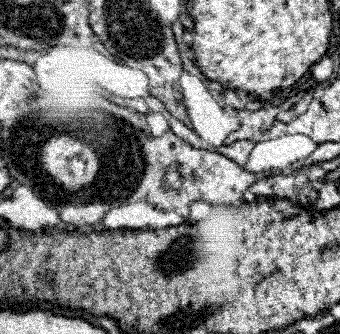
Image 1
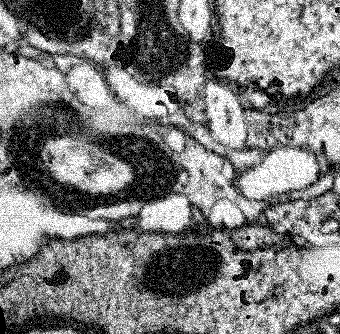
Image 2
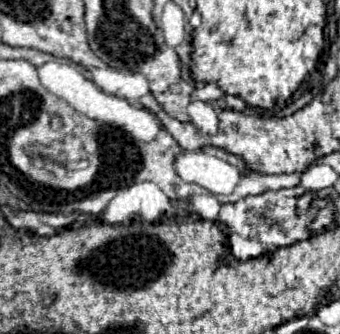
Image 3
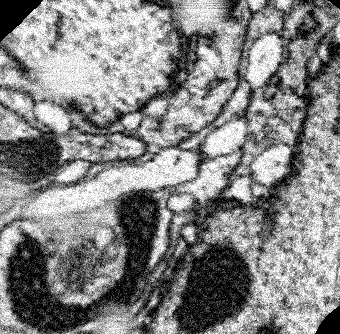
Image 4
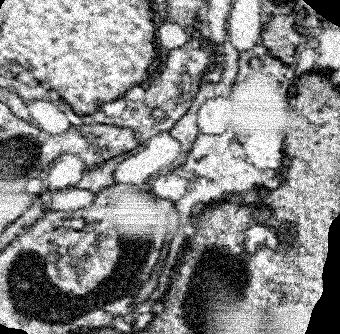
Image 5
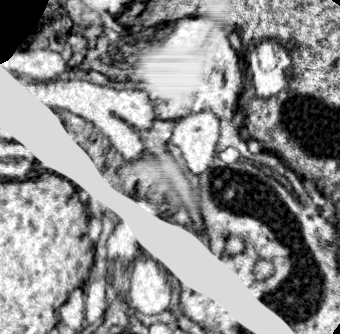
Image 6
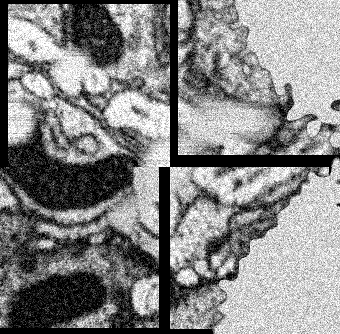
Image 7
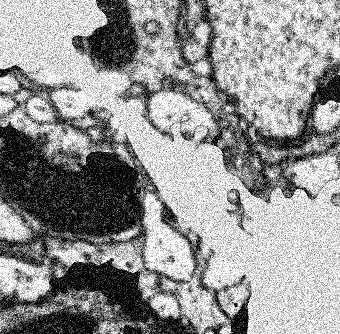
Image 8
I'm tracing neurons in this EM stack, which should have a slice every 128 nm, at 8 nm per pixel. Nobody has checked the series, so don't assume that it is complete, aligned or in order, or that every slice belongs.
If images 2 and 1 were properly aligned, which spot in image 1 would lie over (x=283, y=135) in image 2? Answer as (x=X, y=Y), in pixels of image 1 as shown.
(x=264, y=131)

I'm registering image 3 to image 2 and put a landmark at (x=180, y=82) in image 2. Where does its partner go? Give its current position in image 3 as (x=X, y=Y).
(x=154, y=73)

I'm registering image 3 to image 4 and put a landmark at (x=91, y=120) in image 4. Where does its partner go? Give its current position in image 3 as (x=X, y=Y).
(x=188, y=66)

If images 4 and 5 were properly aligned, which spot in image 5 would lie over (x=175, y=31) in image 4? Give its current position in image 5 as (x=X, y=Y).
(x=146, y=9)

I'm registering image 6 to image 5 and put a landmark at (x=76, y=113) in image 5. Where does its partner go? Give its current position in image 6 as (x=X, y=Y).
(x=91, y=277)

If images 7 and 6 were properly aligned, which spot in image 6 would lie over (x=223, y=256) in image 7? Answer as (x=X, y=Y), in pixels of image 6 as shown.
(x=196, y=34)

